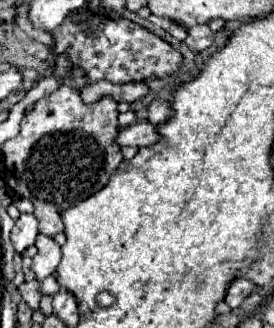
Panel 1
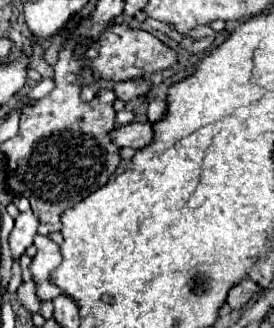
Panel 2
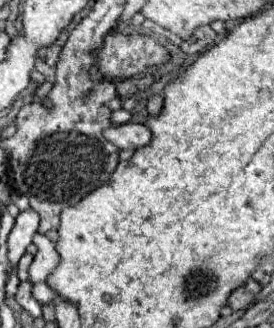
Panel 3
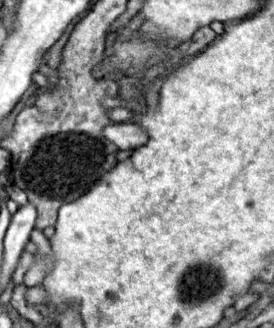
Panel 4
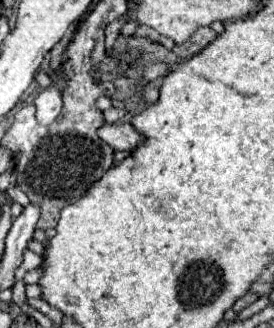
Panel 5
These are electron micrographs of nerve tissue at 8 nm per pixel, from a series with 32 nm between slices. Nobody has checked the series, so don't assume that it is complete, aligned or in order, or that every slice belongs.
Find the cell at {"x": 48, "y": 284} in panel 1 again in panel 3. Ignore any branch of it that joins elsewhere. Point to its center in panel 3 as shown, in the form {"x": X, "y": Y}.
{"x": 42, "y": 293}

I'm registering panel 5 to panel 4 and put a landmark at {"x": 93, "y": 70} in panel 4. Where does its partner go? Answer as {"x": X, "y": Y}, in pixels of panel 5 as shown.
{"x": 92, "y": 70}

